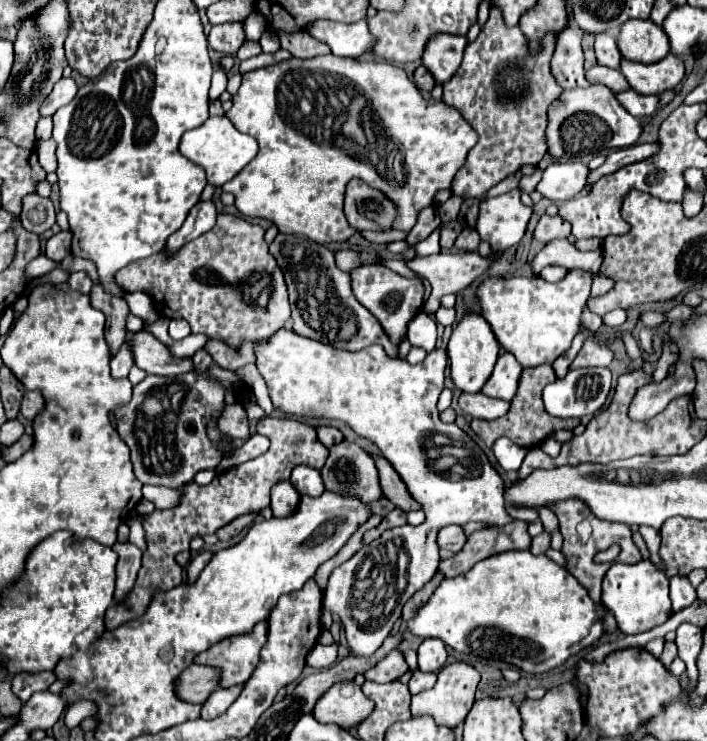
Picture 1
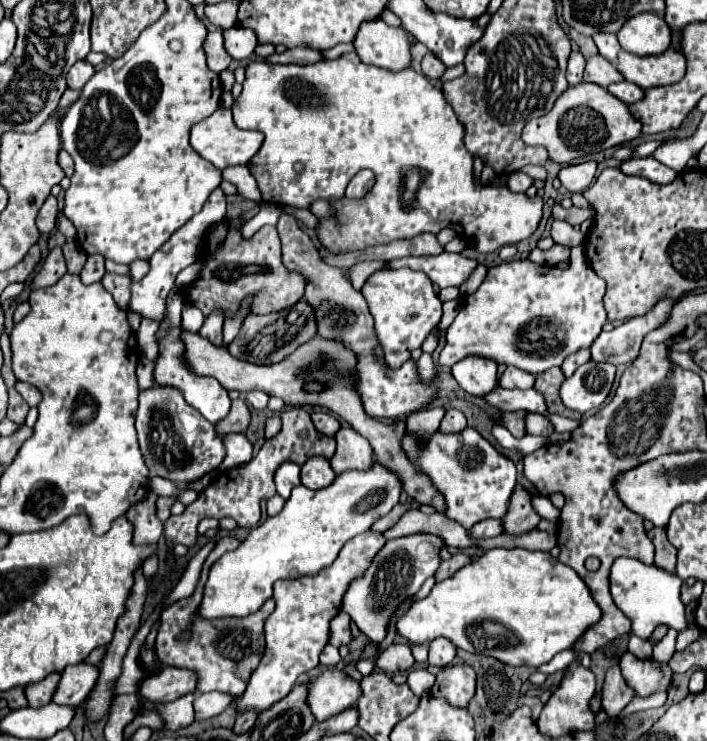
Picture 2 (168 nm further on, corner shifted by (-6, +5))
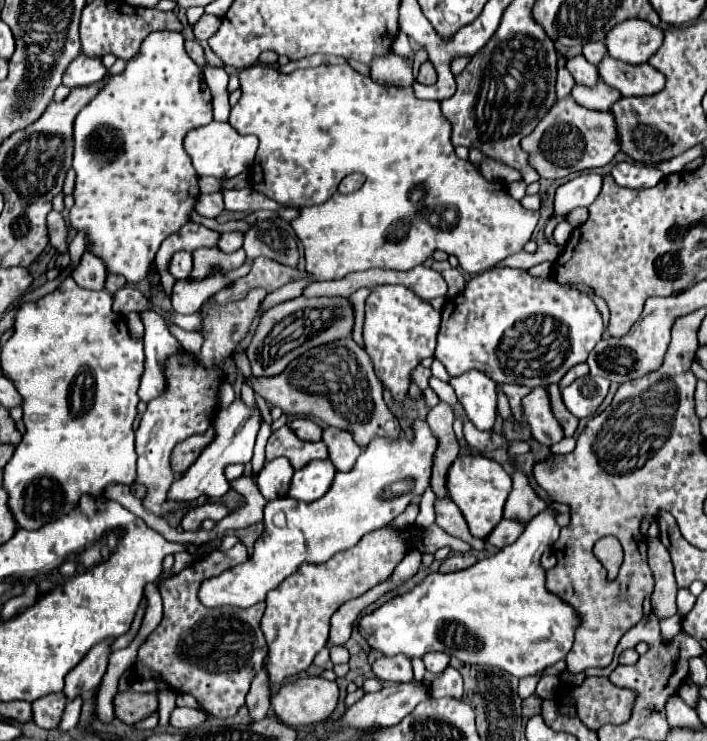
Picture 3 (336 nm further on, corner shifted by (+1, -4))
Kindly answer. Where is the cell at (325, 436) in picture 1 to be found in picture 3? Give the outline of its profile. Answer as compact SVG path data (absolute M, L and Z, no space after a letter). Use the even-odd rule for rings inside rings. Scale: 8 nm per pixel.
M294 418L290 422L290 428L296 432L296 436L300 440L308 440L308 442L322 440L322 428L316 422L312 422L310 418Z

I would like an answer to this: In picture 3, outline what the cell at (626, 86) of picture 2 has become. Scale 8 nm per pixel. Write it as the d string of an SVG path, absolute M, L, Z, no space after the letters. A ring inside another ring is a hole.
M600 80L592 88L576 84L574 90L572 90L572 98L580 106L588 106L588 108L594 108L594 110L610 110L612 104L622 98L622 94L616 88L610 88L606 82Z

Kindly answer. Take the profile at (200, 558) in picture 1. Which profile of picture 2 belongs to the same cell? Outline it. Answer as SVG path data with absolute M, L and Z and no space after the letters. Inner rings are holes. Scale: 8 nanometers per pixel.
M223 537L219 539L219 545L209 553L199 585L195 593L189 599L179 599L171 605L167 605L161 613L159 621L159 631L155 639L155 653L163 665L169 667L179 667L179 669L189 669L197 675L197 691L199 693L209 693L209 691L221 691L231 697L241 697L243 691L247 689L249 677L259 665L265 649L265 637L263 637L263 625L265 619L273 613L273 599L267 599L263 607L247 617L219 617L219 619L203 619L199 615L199 605L203 599L203 587L207 581L207 573L211 565L227 551L233 551L241 545L237 537ZM189 631L191 637L185 641L181 639L181 633Z

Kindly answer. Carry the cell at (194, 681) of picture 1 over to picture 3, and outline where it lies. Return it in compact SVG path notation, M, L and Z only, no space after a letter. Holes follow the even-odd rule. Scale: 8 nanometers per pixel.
M122 692L116 694L114 698L114 714L120 718L124 724L134 724L140 722L148 716L152 716L158 710L158 694L156 692Z

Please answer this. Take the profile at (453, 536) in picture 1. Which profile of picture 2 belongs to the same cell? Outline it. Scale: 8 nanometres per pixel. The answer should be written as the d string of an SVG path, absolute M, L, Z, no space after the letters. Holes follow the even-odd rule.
M487 519L487 521L481 521L479 525L475 525L469 531L471 531L473 537L479 537L479 539L497 537L497 535L503 533L503 521L501 519Z

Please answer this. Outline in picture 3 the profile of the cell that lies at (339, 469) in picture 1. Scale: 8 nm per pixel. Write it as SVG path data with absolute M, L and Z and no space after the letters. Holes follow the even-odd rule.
M326 428L322 440L328 446L330 462L336 466L338 472L348 472L356 464L356 458L360 456L362 448L354 442L350 432L344 432L340 428Z

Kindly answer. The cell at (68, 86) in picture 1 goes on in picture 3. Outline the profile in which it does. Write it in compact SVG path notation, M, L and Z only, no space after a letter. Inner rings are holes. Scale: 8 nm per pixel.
M80 54L70 62L70 66L64 72L64 86L80 88L80 86L92 86L100 82L106 76L106 68L102 66L100 58L88 58Z

